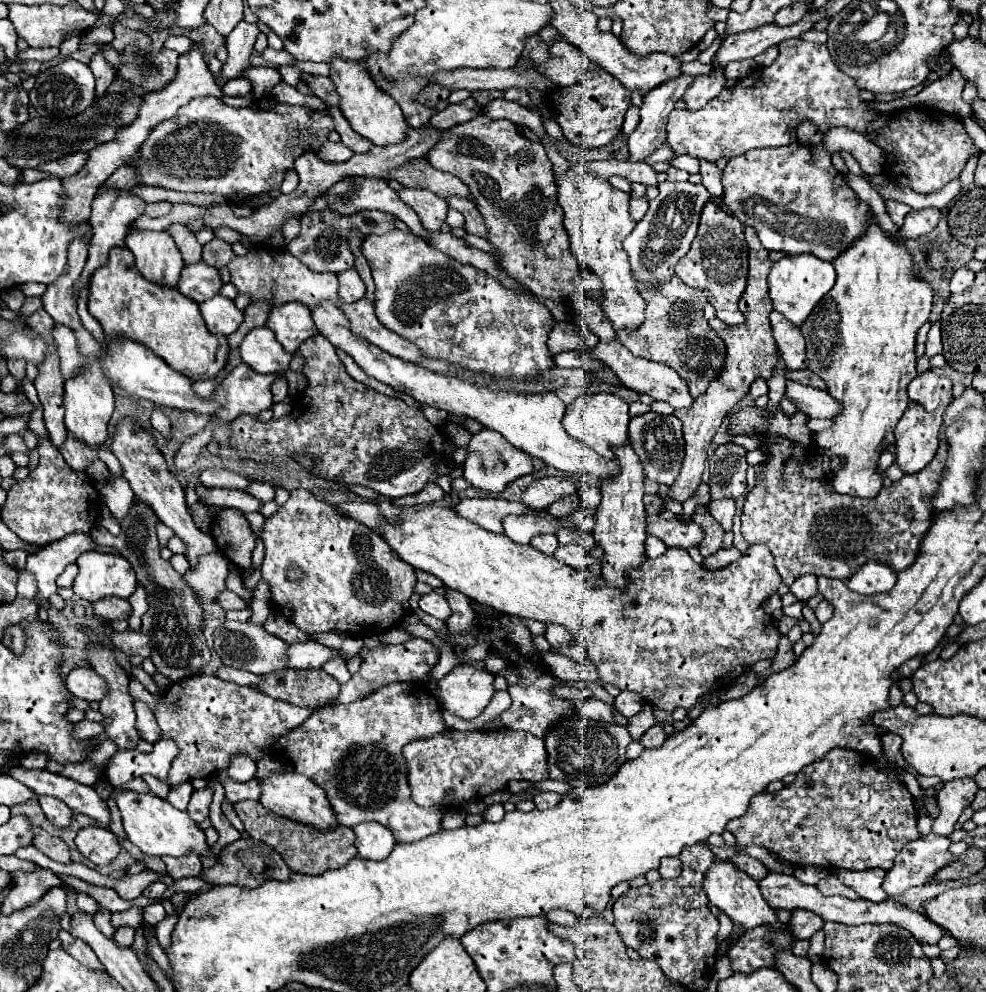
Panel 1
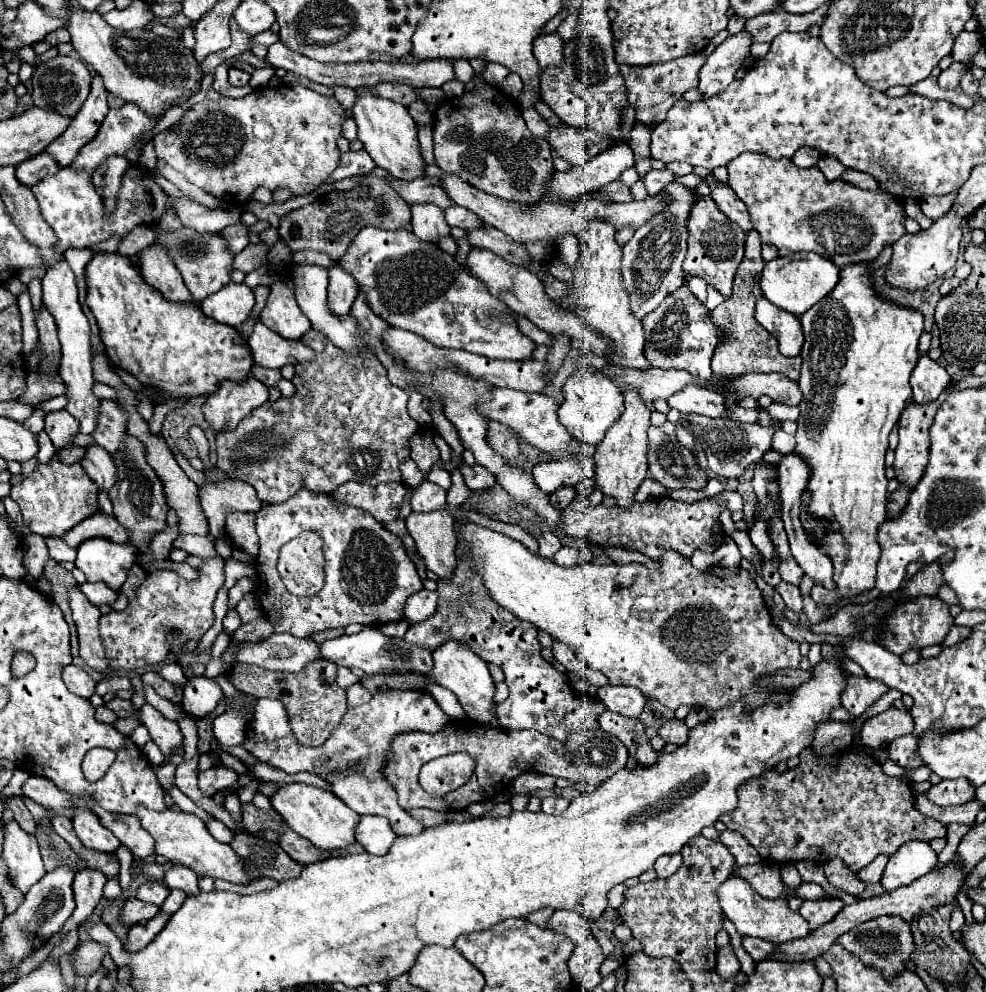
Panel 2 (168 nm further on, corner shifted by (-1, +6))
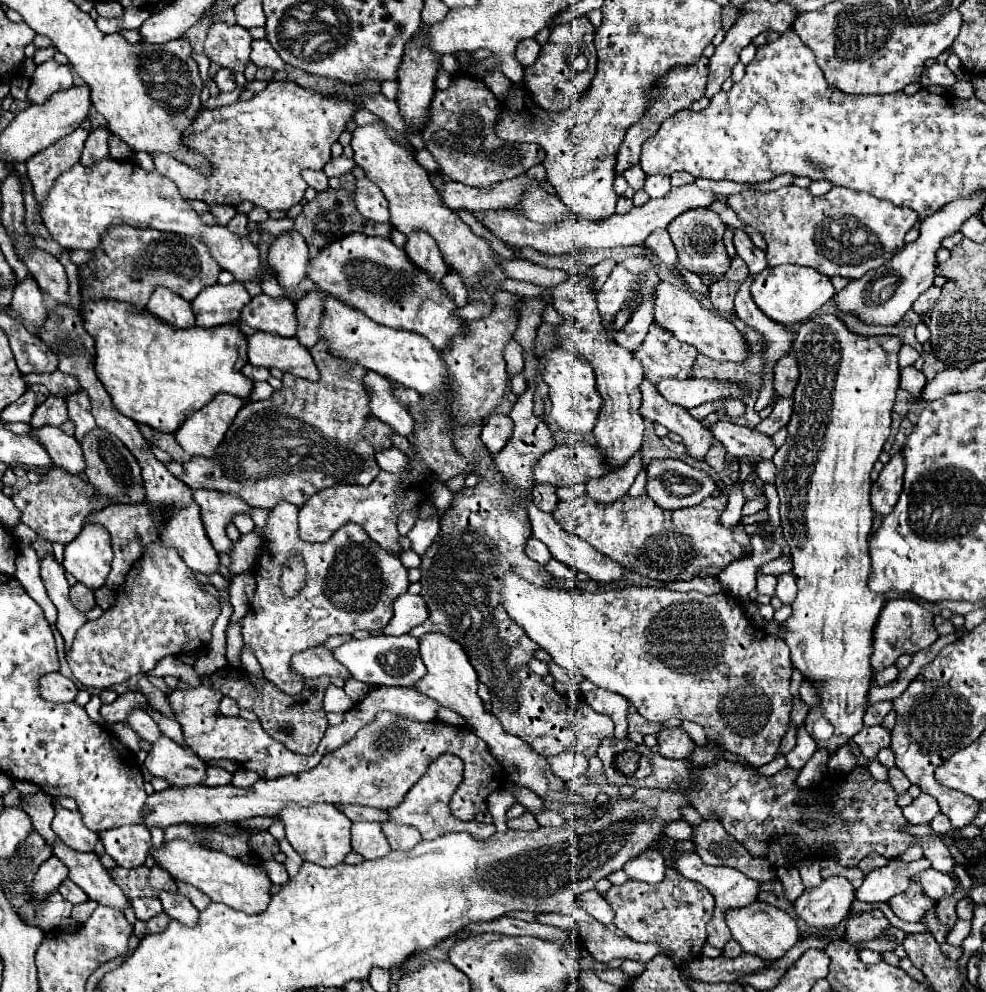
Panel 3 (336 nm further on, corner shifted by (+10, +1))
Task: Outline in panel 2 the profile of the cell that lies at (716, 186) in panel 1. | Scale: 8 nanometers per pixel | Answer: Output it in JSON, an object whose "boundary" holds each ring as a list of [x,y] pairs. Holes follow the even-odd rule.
{"boundary":[[[713,174],[707,176],[707,184],[711,188],[711,196],[715,198],[715,204],[731,218],[731,222],[737,222],[745,232],[751,232],[753,226],[749,222],[749,212],[745,204],[735,196],[735,192],[727,184],[719,184]]]}

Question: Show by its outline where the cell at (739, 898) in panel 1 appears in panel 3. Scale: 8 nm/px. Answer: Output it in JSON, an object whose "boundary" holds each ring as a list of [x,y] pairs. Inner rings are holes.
{"boundary":[[[756,901],[746,907],[738,907],[738,909],[734,907],[732,911],[726,911],[726,925],[732,937],[742,945],[746,953],[756,953],[766,961],[780,959],[792,945],[796,945],[800,935],[796,921],[786,911],[764,901]]]}

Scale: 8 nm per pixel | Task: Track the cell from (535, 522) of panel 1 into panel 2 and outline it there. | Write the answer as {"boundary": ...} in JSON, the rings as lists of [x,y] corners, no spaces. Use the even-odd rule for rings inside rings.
{"boundary":[[[671,498],[647,500],[643,504],[635,502],[631,508],[619,506],[593,506],[589,500],[573,500],[561,518],[561,528],[579,540],[589,540],[599,546],[621,546],[625,550],[637,550],[647,558],[661,560],[667,550],[679,552],[683,558],[691,558],[695,550],[715,552],[723,542],[725,534],[713,536],[713,524],[719,520],[719,514],[725,510],[725,502],[717,502],[713,498],[703,498],[693,504],[677,502]]]}

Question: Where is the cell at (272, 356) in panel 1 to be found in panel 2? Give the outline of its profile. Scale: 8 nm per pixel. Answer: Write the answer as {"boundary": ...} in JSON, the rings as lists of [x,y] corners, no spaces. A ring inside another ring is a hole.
{"boundary":[[[261,322],[255,324],[255,330],[247,342],[255,364],[265,368],[283,368],[285,364],[309,362],[313,358],[313,350],[301,340],[285,340]]]}

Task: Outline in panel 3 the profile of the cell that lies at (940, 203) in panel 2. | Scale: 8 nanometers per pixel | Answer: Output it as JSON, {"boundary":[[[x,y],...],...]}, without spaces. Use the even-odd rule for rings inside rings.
{"boundary":[[[744,185],[742,193],[728,197],[728,205],[744,225],[750,225],[754,231],[758,231],[764,237],[764,241],[768,243],[766,261],[770,267],[794,263],[794,265],[814,267],[828,277],[842,275],[850,279],[860,279],[870,269],[876,269],[884,261],[888,261],[890,255],[904,245],[904,235],[918,223],[916,211],[896,207],[890,201],[882,201],[876,199],[874,195],[856,193],[844,187],[834,187],[830,193],[814,197],[808,189],[802,189],[798,185],[786,185],[778,191],[768,191],[768,193],[756,191],[754,185]]]}

